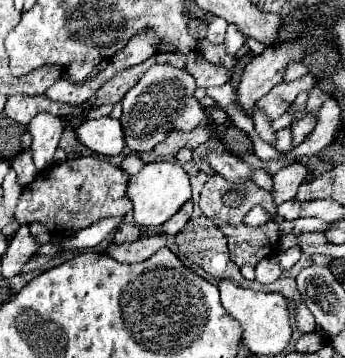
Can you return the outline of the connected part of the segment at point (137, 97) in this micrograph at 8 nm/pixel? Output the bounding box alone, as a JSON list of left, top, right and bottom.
[120,65,208,153]

